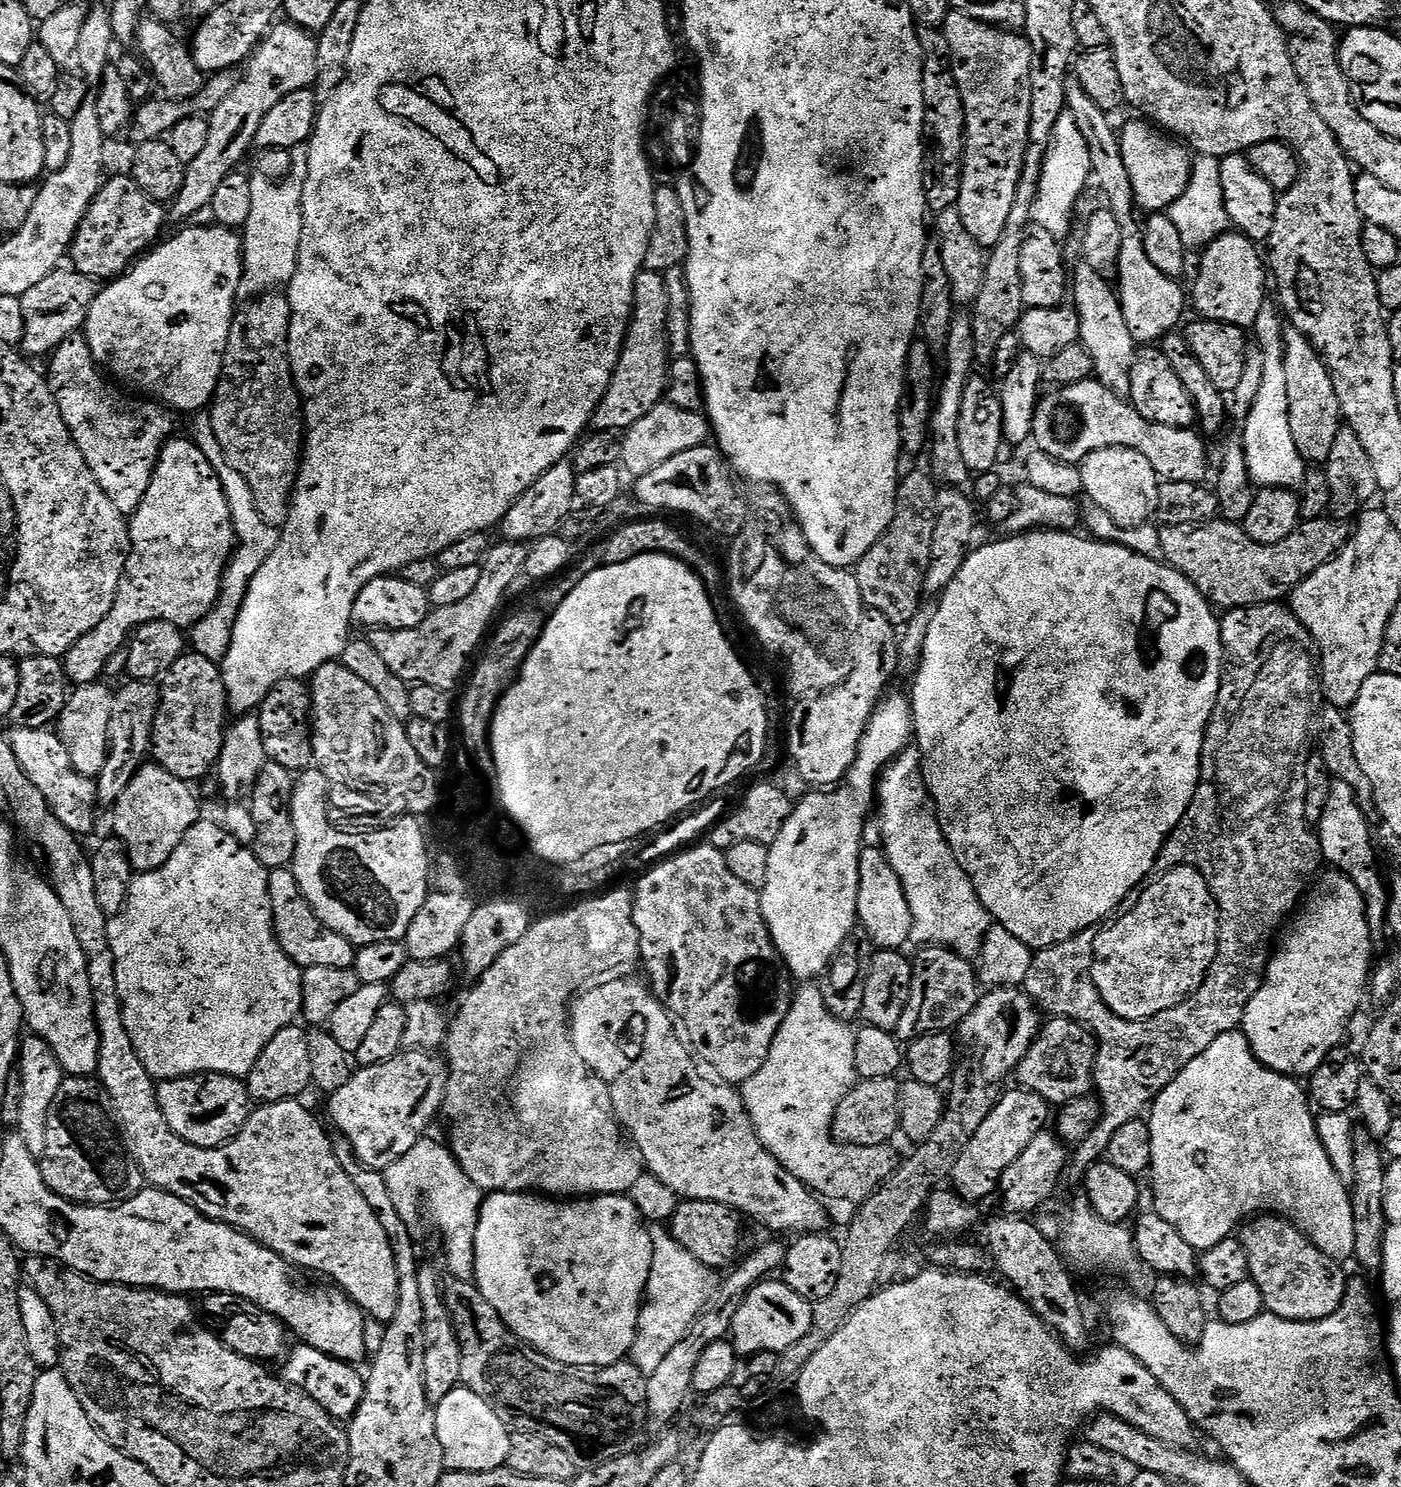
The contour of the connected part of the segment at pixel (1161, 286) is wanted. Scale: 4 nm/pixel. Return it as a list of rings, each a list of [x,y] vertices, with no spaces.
[[[1072,78],[1069,79],[1068,83],[1065,84],[1064,90],[1066,92],[1066,98],[1068,99],[1066,108],[1067,111],[1072,113],[1073,118],[1076,120],[1076,125],[1078,126],[1078,130],[1082,134],[1082,138],[1086,138],[1086,146],[1088,147],[1088,153],[1090,154],[1090,166],[1092,167],[1092,176],[1094,177],[1094,184],[1097,184],[1098,187],[1100,187],[1100,192],[1102,195],[1105,196],[1106,199],[1108,199],[1108,204],[1106,204],[1107,211],[1112,213],[1112,219],[1115,220],[1116,226],[1118,229],[1118,239],[1120,241],[1119,246],[1119,254],[1118,258],[1116,259],[1116,278],[1118,278],[1118,282],[1116,281],[1117,287],[1118,287],[1118,295],[1120,298],[1120,306],[1123,310],[1123,318],[1124,322],[1126,322],[1127,330],[1130,332],[1132,339],[1137,343],[1137,345],[1140,346],[1148,346],[1154,343],[1157,343],[1158,341],[1162,340],[1165,336],[1169,335],[1172,331],[1176,330],[1176,326],[1178,322],[1182,318],[1182,314],[1184,312],[1184,296],[1186,300],[1186,294],[1183,294],[1179,284],[1179,281],[1176,281],[1173,277],[1166,276],[1162,274],[1160,270],[1152,262],[1150,262],[1150,258],[1146,256],[1145,252],[1145,246],[1144,246],[1144,233],[1142,231],[1141,225],[1138,223],[1136,225],[1136,216],[1132,211],[1136,213],[1137,211],[1137,204],[1135,202],[1135,194],[1134,190],[1131,189],[1130,184],[1130,177],[1128,173],[1126,172],[1125,163],[1122,160],[1122,150],[1120,149],[1120,137],[1118,135],[1117,129],[1112,129],[1110,125],[1108,125],[1108,120],[1110,120],[1109,113],[1104,112],[1099,108],[1098,106],[1094,106],[1094,102],[1090,102],[1090,98],[1086,98],[1086,92],[1082,90],[1082,86],[1078,86],[1078,82]]]

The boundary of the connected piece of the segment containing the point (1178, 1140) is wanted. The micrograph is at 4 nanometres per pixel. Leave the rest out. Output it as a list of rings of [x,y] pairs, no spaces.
[[[1237,1030],[1222,1034],[1222,1038],[1202,1050],[1152,1101],[1146,1119],[1152,1155],[1150,1177],[1156,1195],[1154,1211],[1166,1218],[1197,1253],[1229,1239],[1245,1218],[1271,1214],[1289,1220],[1331,1260],[1353,1259],[1354,1214],[1350,1188],[1334,1170],[1318,1138],[1316,1116],[1307,1091],[1296,1084],[1299,1083],[1293,1077],[1261,1064],[1243,1031]]]

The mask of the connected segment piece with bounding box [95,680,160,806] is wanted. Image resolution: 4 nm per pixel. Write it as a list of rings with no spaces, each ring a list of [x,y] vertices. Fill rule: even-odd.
[[[128,680],[115,689],[110,710],[108,730],[108,757],[99,776],[95,777],[96,799],[101,805],[115,806],[122,798],[122,790],[130,786],[130,778],[149,759],[152,746],[154,718],[160,705],[160,690],[155,683],[146,680]]]

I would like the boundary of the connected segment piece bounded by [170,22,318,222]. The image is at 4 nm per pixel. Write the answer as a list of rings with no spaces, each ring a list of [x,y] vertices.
[[[277,22],[273,24],[271,32],[264,37],[264,41],[259,44],[256,51],[248,57],[242,68],[242,75],[237,79],[234,90],[230,92],[229,97],[217,106],[215,110],[207,117],[210,126],[210,138],[206,138],[206,146],[184,169],[184,185],[182,190],[176,196],[174,203],[170,208],[170,216],[180,222],[188,222],[191,216],[196,216],[200,211],[207,209],[214,198],[214,190],[218,190],[218,182],[223,182],[232,172],[241,167],[244,155],[248,151],[253,151],[258,126],[262,126],[262,118],[286,98],[286,94],[294,94],[294,90],[303,88],[312,88],[316,82],[318,74],[318,46],[316,45],[316,36],[300,28],[297,24],[291,22]]]

